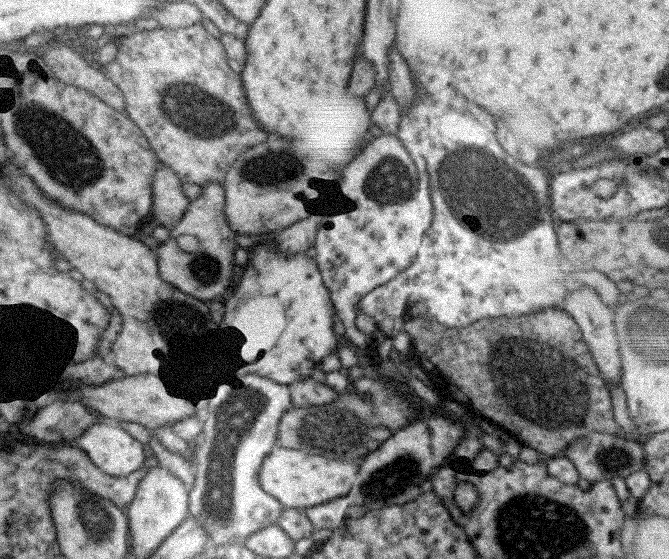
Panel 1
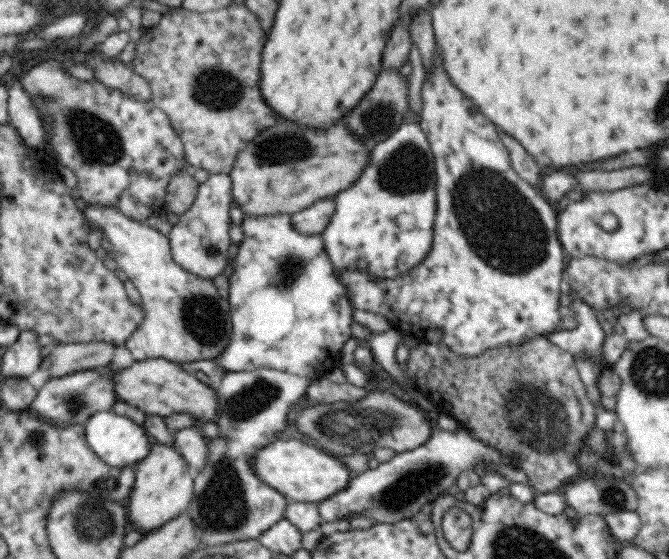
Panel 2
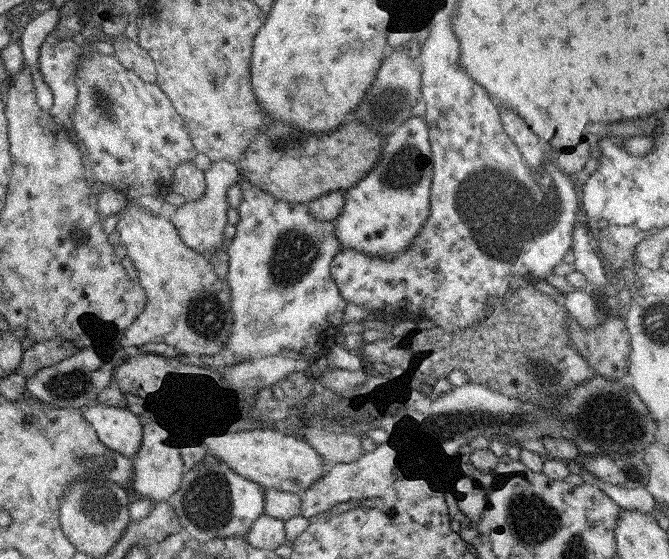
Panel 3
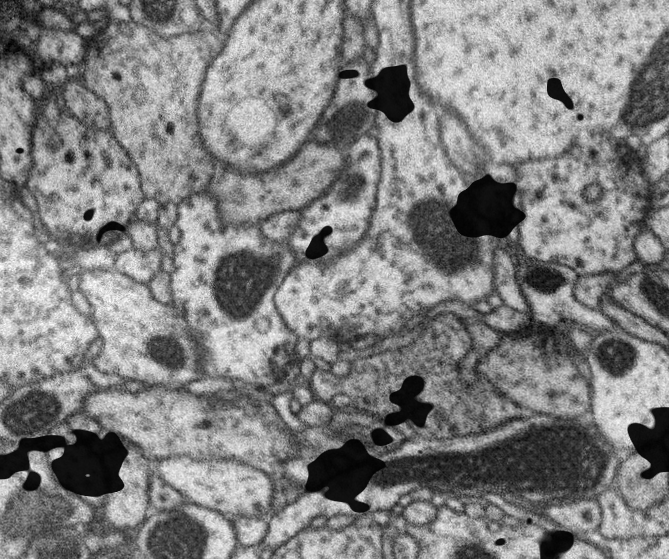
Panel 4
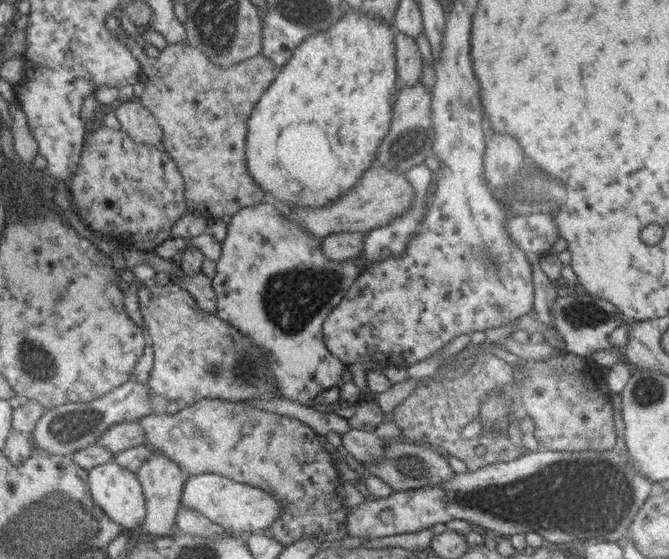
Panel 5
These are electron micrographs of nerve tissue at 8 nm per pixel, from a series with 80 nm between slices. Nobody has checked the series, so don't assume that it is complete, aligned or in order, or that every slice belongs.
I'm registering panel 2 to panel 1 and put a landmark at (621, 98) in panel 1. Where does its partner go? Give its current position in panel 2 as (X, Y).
(615, 132)

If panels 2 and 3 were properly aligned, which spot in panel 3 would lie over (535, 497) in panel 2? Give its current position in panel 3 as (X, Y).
(543, 463)

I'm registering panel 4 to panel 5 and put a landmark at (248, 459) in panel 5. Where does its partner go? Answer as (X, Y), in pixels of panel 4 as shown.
(218, 439)

